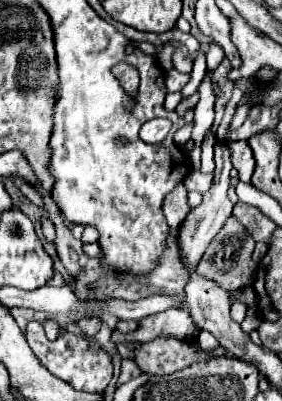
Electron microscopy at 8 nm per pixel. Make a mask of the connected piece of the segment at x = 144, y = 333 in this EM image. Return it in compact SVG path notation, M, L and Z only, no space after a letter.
M167 309L163 313L155 313L155 315L141 319L139 329L135 333L123 335L115 329L113 331L113 345L131 343L131 341L147 343L147 341L155 341L159 337L171 337L177 341L191 341L197 335L199 335L199 329L193 325L193 319L187 313L187 309Z

